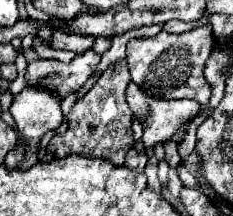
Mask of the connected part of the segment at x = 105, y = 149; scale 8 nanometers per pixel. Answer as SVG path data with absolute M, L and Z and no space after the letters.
M126 61L112 63L94 83L94 87L74 103L68 113L68 131L50 139L46 151L56 157L66 157L70 153L78 153L84 157L104 157L112 165L122 165L124 155L132 149L134 137L130 129L132 113L126 103L126 87L130 83L130 73Z

